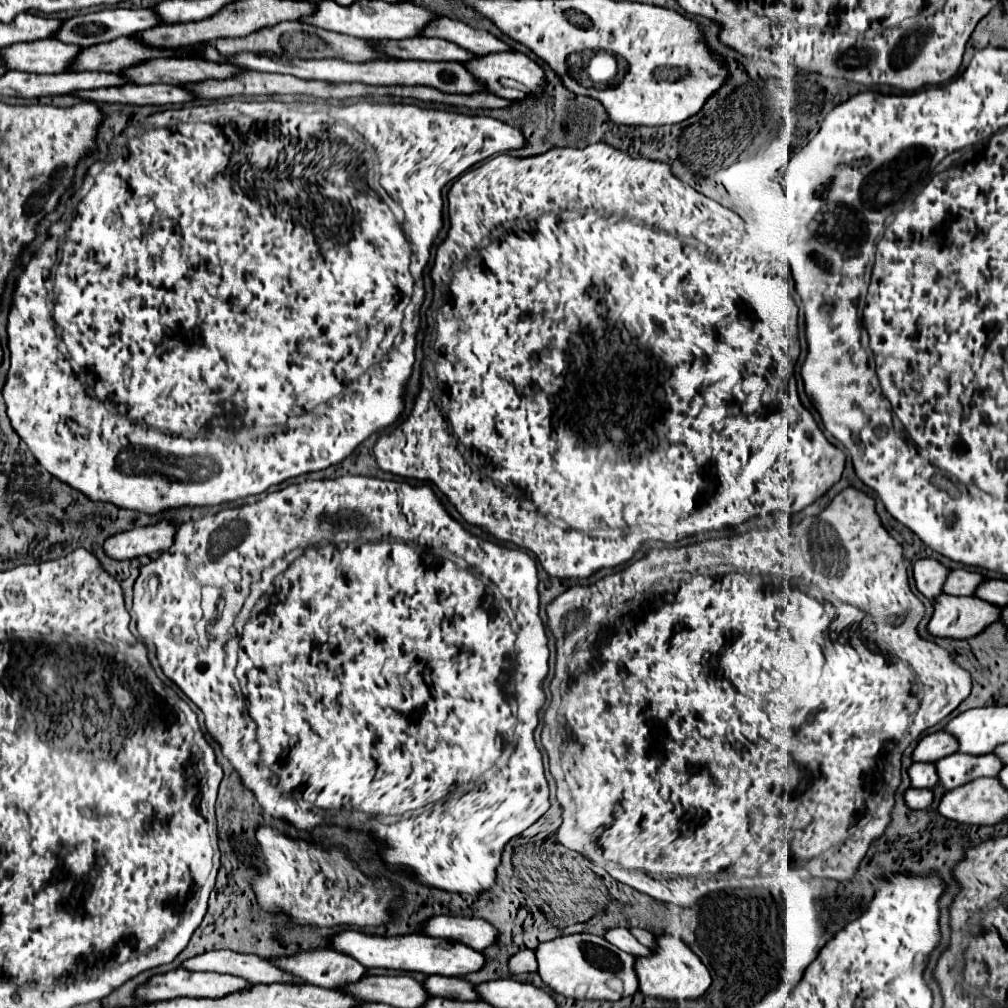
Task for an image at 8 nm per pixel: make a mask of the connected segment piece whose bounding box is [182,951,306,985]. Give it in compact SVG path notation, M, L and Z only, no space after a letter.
M208 951L206 955L196 955L194 959L188 959L182 963L182 967L190 971L218 971L218 973L230 973L238 975L250 983L286 983L286 985L304 985L306 981L278 969L266 959L260 959L256 955L242 955L234 951Z

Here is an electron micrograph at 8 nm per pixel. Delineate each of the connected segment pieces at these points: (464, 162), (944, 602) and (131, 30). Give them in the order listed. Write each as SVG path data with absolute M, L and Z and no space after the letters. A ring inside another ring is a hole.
M234 99L234 101L228 101L228 103L224 103L224 101L218 101L218 103L212 103L212 105L200 105L200 107L184 107L184 109L176 109L176 111L174 111L174 109L170 109L170 111L162 111L162 113L156 113L156 115L150 115L150 117L148 117L148 119L146 119L146 127L148 127L148 129L152 129L152 131L146 131L146 133L144 133L144 135L140 135L140 137L134 137L134 139L130 139L130 141L128 141L128 147L126 147L126 155L124 155L124 157L120 157L120 159L116 159L116 161L112 161L112 163L108 163L108 165L106 165L106 164L107 164L107 162L106 162L106 161L105 161L105 165L104 165L104 160L99 160L99 161L98 161L98 162L96 162L96 163L95 163L95 164L93 164L93 165L92 165L92 166L91 166L91 167L90 167L90 170L89 170L89 171L90 171L90 172L89 172L89 174L97 174L97 175L98 175L98 174L99 174L99 173L100 173L100 172L101 172L101 171L102 171L102 173L100 173L100 175L98 175L98 177L96 177L96 183L94 183L94 187L92 187L92 189L90 189L90 193L88 193L88 197L84 197L84 199L82 199L82 203L80 203L80 209L76 209L76 213L74 213L74 217L72 217L72 229L68 229L68 231L66 231L66 233L68 233L68 241L66 241L66 245L62 245L62 251L64 251L64 257L62 257L62 263L60 263L60 267L58 267L58 275L56 275L56 277L54 277L54 293L56 293L56 297L54 297L54 317L52 317L52 309L50 309L50 303L48 303L48 291L46 291L46 287L44 287L44 281L46 281L46 279L48 279L48 278L49 278L49 276L50 276L50 271L49 271L49 269L50 269L50 266L51 266L51 264L52 264L52 263L53 263L53 262L54 262L54 261L55 261L55 260L56 260L56 257L57 257L57 253L58 253L58 251L60 251L60 250L61 250L61 247L60 247L60 237L59 237L59 236L61 236L61 235L63 235L63 233L64 233L64 231L65 231L65 230L66 230L66 225L65 225L65 223L64 223L64 222L63 222L63 221L62 221L62 220L59 220L59 221L57 221L57 222L55 222L55 223L53 223L53 224L52 224L52 225L51 225L51 226L50 226L50 228L49 228L49 231L48 231L48 238L47 238L47 239L46 239L46 240L45 240L45 241L44 241L44 242L43 242L43 243L42 243L42 244L41 244L41 246L40 246L40 247L39 247L39 248L38 248L38 249L37 249L37 251L36 251L36 252L35 252L35 253L34 253L34 255L33 255L33 256L32 256L32 258L31 258L31 259L30 259L30 260L29 260L29 262L28 262L28 265L26 265L26 267L24 267L24 271L22 271L22 273L20 273L20 275L18 275L18 279L16 279L16 291L14 291L14 297L12 297L12 309L10 309L10 315L8 315L8 347L10 347L10 371L8 371L8 381L6 381L6 385L4 385L4 401L6 401L6 407L8 407L8 417L10 417L10 421L12 421L12 427L14 427L14 431L16 431L16 433L18 433L18 435L20 435L20 439L22 439L22 441L24 441L24 443L26 443L26 445L28 445L28 449L30 449L30 451L32 451L32 455L34 455L34 457L36 457L36 459L38 459L38 463L40 463L40 465L42 465L42 467L44 467L44 469L46 469L46 471L48 471L48 473L52 473L52 475L54 475L54 477L56 477L56 479L60 479L60 481L64 481L64 483L68 483L68 485L70 485L70 487L74 487L74 489L78 489L78 491L82 491L82 493L84 493L84 495L90 495L90 499L94 499L94 501L108 501L108 503L114 503L114 505L118 505L118 507L124 507L124 509L134 509L134 511L142 511L142 513L158 513L158 511L164 511L164 509L174 509L174 507L182 507L182 505L210 505L210 507L214 507L214 505L220 505L220 503L224 503L224 501L226 501L226 499L230 499L230 501L236 501L236 499L240 499L240 497L248 497L248 495L260 495L260 493L264 493L264 491L266 491L266 489L268 489L268 487L272 487L272 485L280 485L280 483L282 483L282 481L286 481L286 479L290 479L290 477L298 477L298 475L304 475L304 473L310 473L310 471L320 471L320 469L326 469L326 467L330 467L330 465L336 465L336 463L340 463L340 461L342 461L342 459L346 459L346 457L348 457L348 455L350 455L350 453L352 453L352 451L354 451L354 449L356 449L356 447L358 447L358 445L360 445L360 443L362 443L362 441L364 441L364 439L368 439L368 437L370 437L370 435L372 435L372 433L376 433L376 431L378 431L378 429L384 429L384 427L388 427L388 425L392 425L392 423L394 423L394 421L396 421L396 419L398 419L398 417L400 417L400 413L402 413L402 409L404 409L404 399L402 399L402 395L404 395L404 389L402 389L402 387L406 387L406 381L408 381L408 377L410 377L410 373L412 373L412 363L414 363L414 345L416 345L416 331L418 331L418 309L420 309L420 303L422 303L422 295L424 295L424 291L422 291L422 271L424 271L424 267L426 267L426 263L428 263L428 259L430 259L430 247L432 247L432 243L434 243L434 239L436 239L436 237L438 237L438 233L440 233L440 229L442 229L442 187L444 187L444 186L445 186L445 185L446 185L446 184L447 184L447 183L448 183L448 182L449 182L449 181L451 181L451 180L453 180L453 179L456 179L456 178L458 178L458 175L462 175L462 173L464 173L464 171L466 171L466 169L470 169L470 167L472 167L472 165L476 165L476 163L480 163L480 161L484 161L484 159L488 159L488 157L492 157L492 155L496 155L496 153L506 153L506 151L512 151L512 149L522 149L522 147L524 147L524 145L526 145L526 139L524 139L524 135L522 135L522 131L520 131L520 129L514 129L514 127L510 127L510 125L506 125L506 123L502 123L502 121L498 121L498 119L492 119L492 117L470 117L470 115L458 115L458 113L448 113L448 111L436 111L436 109L420 109L420 107L416 107L416 105L407 105L407 104L403 104L403 103L390 103L390 102L382 102L382 103L375 103L375 102L373 102L373 101L370 101L370 100L367 100L367 99L360 99L360 100L358 100L358 101L357 101L357 102L354 102L354 103L351 103L351 104L341 104L341 105L338 105L338 106L337 106L337 107L336 107L336 108L334 108L334 109L333 109L333 110L329 110L329 111L318 111L318 107L315 107L315 105L313 105L313 104L312 104L312 103L308 103L308 102L304 102L304 101L302 101L302 102L294 102L294 103L288 103L288 105L286 105L286 103L284 103L284 102L281 102L281 101L276 101L276 100L274 100L274 99L267 99L267 100L264 100L264 101L252 101L252 102L244 102L244 101L240 101L240 100L239 100L239 99ZM350 135L354 135L354 137L356 137L356 139L362 139L362 137L364 137L364 139L366 139L366 141L368 141L368 143L370 143L370 145L372 145L372 147L374 147L374 151L376 151L376 155L378 155L378 165L380 165L380 185L382 185L382 187L384 187L384 191L386 191L386 193L388 193L388 195L390 195L390 197L392 197L392 199L394 199L394 201L396 201L396 203L400 203L400 207L402 207L402 211L404 211L404 221L402 221L402 227L400 227L400 223L396 223L396 219L394 219L394 215L392 215L392 213L390 213L390 211L388 211L388 203L386 203L386 197L384 197L384 195L382 195L382 189L380 189L380 185L378 185L378 175L376 175L376 165L372 165L372 163L368 163L368 161L366 161L366 159L364 159L364 151L366 151L366 143L362 143L362 141L350 141L350 139L348 139L348 137L350 137ZM230 157L266 157L266 159L260 159L260 161L252 161L252 159L244 159L244 163L240 163L240 165L238 165L238 167L232 167L232 169L230 169ZM410 295L414 295L414 297L416 297L416 299L418 299L418 303L410 303ZM408 303L410 303L410 309L408 309L408 313L404 313L404 315L406 315L406 317L404 317L404 319L402 319L402 311L404 311L404 307L406 307L406 305L408 305ZM56 323L58 323L58 327L60 327L60 331L62 331L62 341L64 341L64 343L66 343L66 347L68 347L68 353L70 353L70 357L72 357L72 359L76 359L76 365L78 365L78 367L80 367L80 369L82 369L82 379L80 379L80 377L78 377L78 375L76 375L76 373L74 373L74 369L70 369L70 367L72 367L72 365L70 365L70 361L69 361L69 360L67 360L67 359L66 359L66 357L64 357L64 355L62 355L62 353L60 353L60 349L58 349L58 331L56 331ZM294 417L298 417L298 427L292 427L292 419L294 419ZM270 427L280 427L280 429L282 429L282 431L276 431L276 433L272 433L272 435L268 435L268 437L266 437L266 435L264 435L264 433L266 433L266 431L268 431L268 429L270 429Z
M940 595L934 601L934 617L928 623L928 631L936 637L970 639L998 621L1000 613L998 605L978 597Z
M102 9L96 13L88 13L88 15L78 15L72 17L68 21L62 23L62 31L58 31L58 35L54 35L54 39L64 41L64 43L74 43L80 47L92 47L98 43L106 43L106 41L114 41L118 37L128 37L128 35L136 35L142 33L146 29L152 29L156 25L160 25L160 17L156 15L156 11L150 9Z

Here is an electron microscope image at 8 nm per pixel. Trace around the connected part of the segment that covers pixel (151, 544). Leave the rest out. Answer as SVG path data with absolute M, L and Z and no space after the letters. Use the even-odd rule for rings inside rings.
M162 519L154 525L134 527L122 533L112 535L104 543L104 551L112 559L134 559L140 555L150 555L156 551L164 551L174 543L176 525Z

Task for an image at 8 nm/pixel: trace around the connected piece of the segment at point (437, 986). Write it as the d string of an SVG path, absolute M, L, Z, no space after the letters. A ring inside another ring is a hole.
M432 975L424 981L424 987L430 995L446 997L446 999L454 999L454 1001L478 1001L480 999L480 995L476 993L476 987L464 977Z

